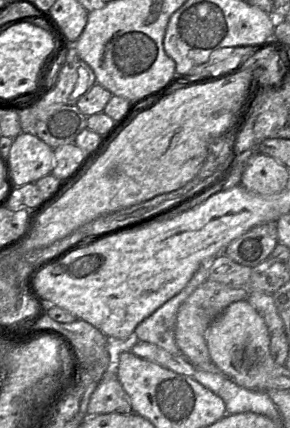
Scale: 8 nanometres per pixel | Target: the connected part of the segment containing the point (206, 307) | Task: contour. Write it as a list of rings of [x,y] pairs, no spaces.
[[[206,281],[182,304],[177,315],[175,340],[182,355],[195,367],[211,362],[206,342],[206,331],[211,323],[232,303],[248,299],[244,288],[230,288],[224,284]]]

